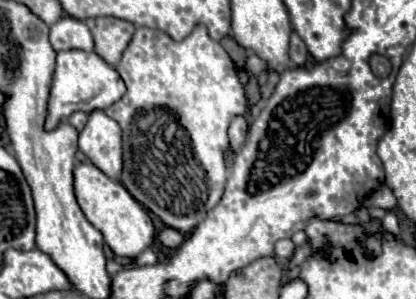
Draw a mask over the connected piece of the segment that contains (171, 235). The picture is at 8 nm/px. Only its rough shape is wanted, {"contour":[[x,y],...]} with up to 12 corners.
{"contour":[[164,228],[158,234],[166,248],[178,250],[186,236],[174,230]]}

